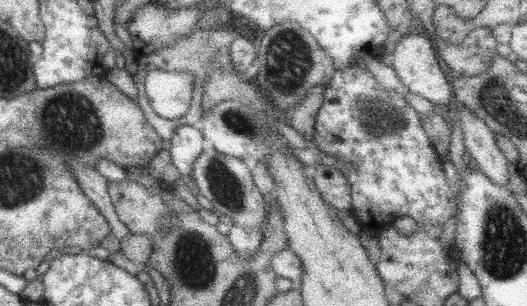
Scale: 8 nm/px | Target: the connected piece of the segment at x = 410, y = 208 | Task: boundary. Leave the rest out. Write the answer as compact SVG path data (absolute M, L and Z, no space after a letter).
M350 64L342 70L333 70L322 97L324 100L313 126L314 145L320 153L342 161L340 173L350 185L350 212L360 223L361 230L366 234L379 234L386 225L400 216L410 217L426 229L430 225L442 225L451 216L456 216L455 192L444 178L441 158L432 148L420 124L419 114L409 106L406 98L402 98L394 90L380 88L374 80L374 74L356 64Z

